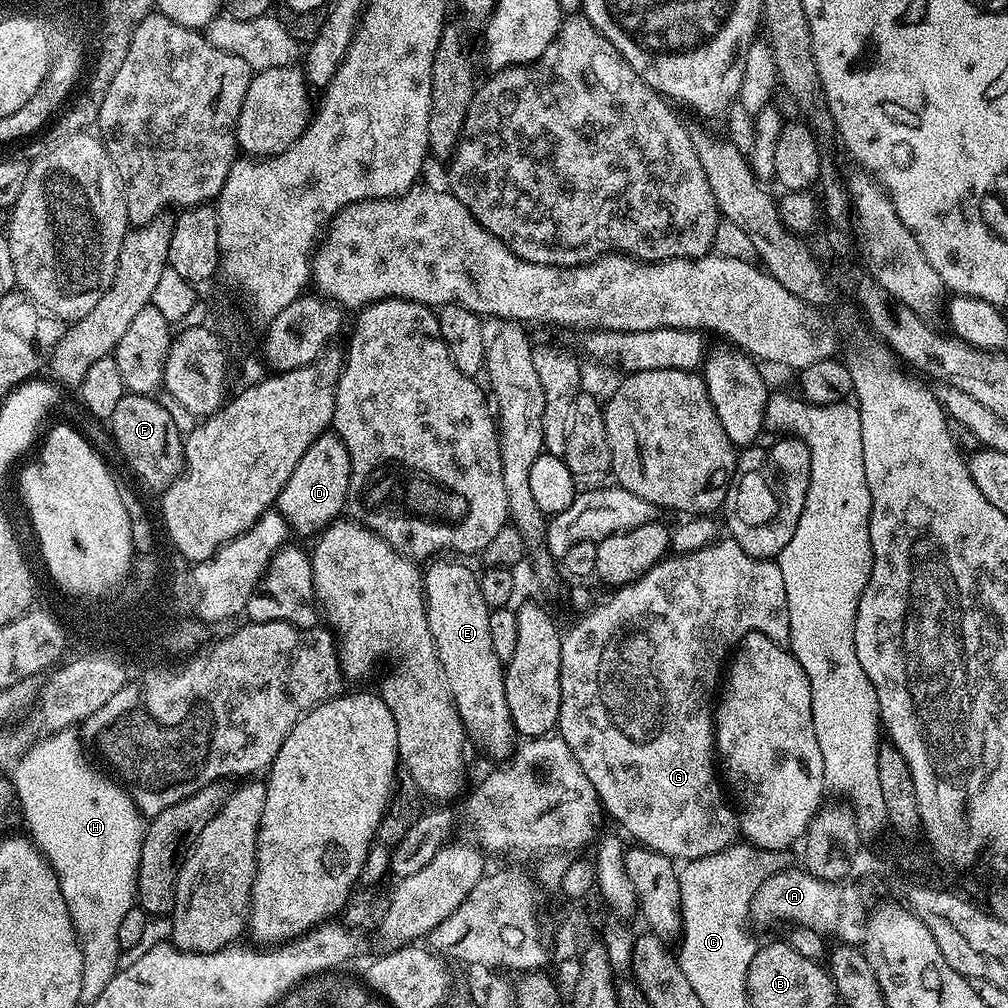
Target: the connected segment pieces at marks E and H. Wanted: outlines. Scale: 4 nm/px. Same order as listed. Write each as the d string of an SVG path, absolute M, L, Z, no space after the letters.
M456 558L433 559L427 565L429 568L425 567L422 572L424 609L430 634L434 638L436 653L446 674L446 682L450 686L450 694L456 703L465 733L471 739L473 736L496 759L496 762L504 762L511 757L518 740L518 733L510 718L510 706L506 706L505 665L501 664L498 654L494 654L494 645L490 643L490 618L488 617L490 609L483 600L482 591L479 590L480 581L477 573L472 573L466 565L452 559Z
M65 730L37 739L16 761L10 779L16 790L22 820L28 823L27 831L36 847L52 863L52 869L62 886L62 894L66 898L66 906L70 910L70 918L74 922L74 930L84 955L80 998L85 1005L91 1006L94 998L99 998L102 990L110 986L110 978L114 978L122 964L118 929L126 910L133 908L138 900L136 879L140 873L146 820L132 797L115 779L107 775L99 776L88 765L88 760L84 757L85 745L81 737L74 733L75 731Z

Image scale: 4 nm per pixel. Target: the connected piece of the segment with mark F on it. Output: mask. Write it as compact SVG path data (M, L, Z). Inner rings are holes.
M125 394L114 409L110 425L115 447L124 445L123 451L128 453L140 472L144 473L145 480L164 488L176 481L176 477L184 469L184 436L174 424L174 419L160 405L159 399Z

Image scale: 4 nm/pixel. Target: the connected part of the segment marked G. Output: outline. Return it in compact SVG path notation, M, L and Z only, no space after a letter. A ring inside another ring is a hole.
M720 538L702 550L669 555L655 564L645 576L640 576L631 584L617 587L613 592L616 593L609 600L602 601L593 612L585 611L585 616L569 632L563 633L560 642L562 662L558 734L574 754L578 766L582 766L586 778L590 778L601 809L605 813L609 812L636 839L633 841L639 842L645 848L658 850L676 862L697 860L721 852L737 843L738 816L733 805L724 801L725 789L718 779L718 764L714 759L714 697L722 680L722 669L743 636L751 632L761 632L771 640L787 641L790 634L790 610L786 602L786 582L782 582L782 570L775 559L759 560L743 552L735 540Z

